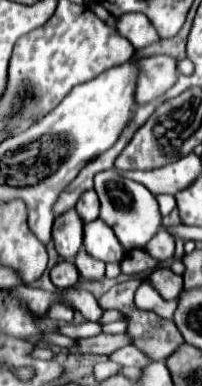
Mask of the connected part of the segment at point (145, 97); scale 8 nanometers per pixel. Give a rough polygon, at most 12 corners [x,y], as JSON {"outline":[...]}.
{"outline":[[175,59],[137,61],[135,103],[157,99],[177,79]]}

